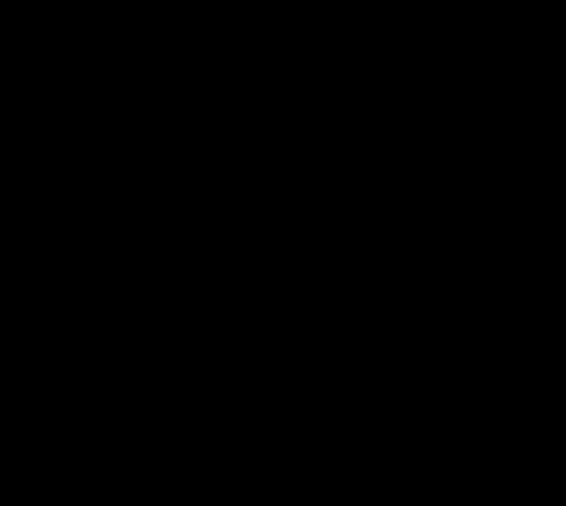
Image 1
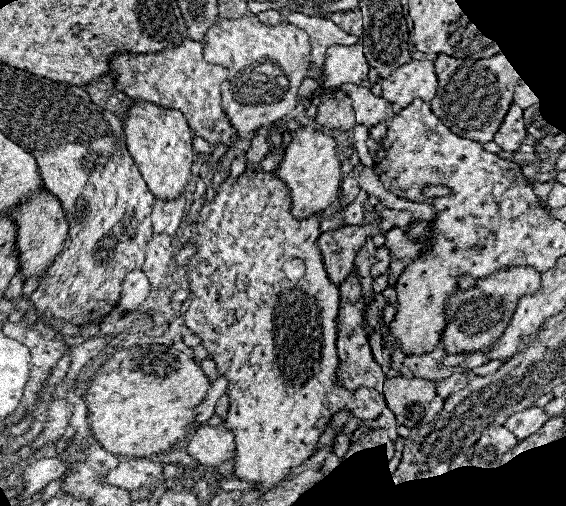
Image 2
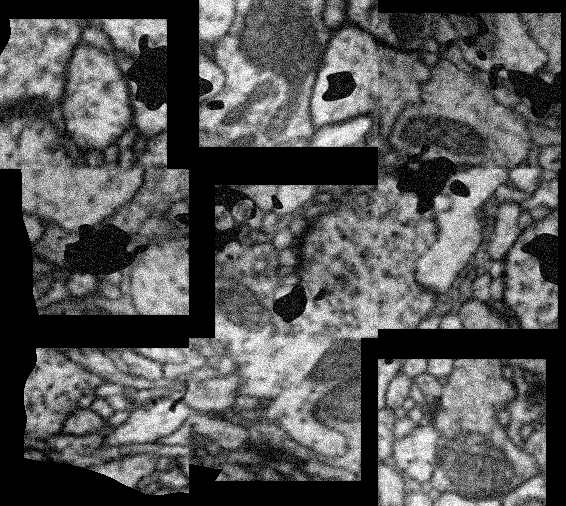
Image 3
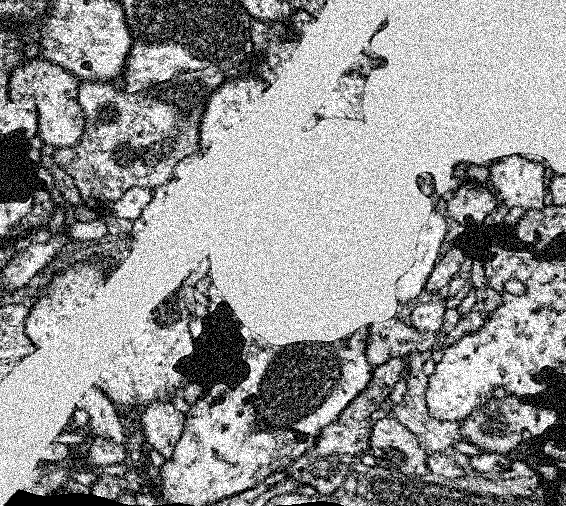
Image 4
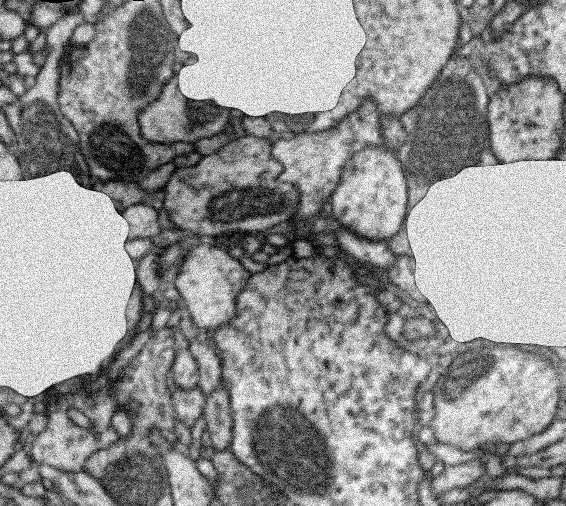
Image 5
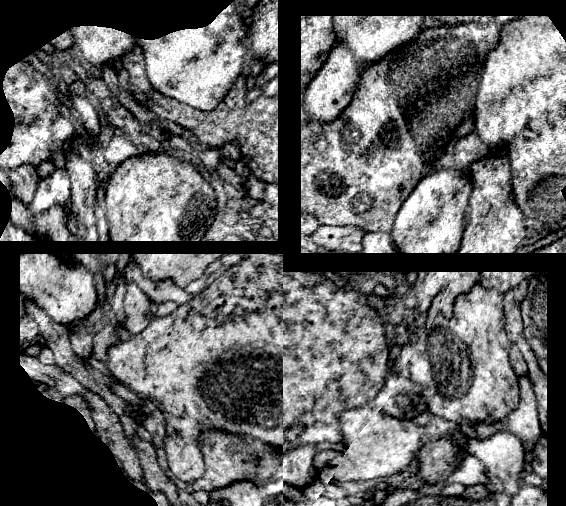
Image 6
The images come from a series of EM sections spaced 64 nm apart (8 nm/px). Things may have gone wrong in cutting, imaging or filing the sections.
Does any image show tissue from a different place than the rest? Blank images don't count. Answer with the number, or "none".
none

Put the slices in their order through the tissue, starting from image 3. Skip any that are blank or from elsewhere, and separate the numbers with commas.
3, 5, 6, 2, 4

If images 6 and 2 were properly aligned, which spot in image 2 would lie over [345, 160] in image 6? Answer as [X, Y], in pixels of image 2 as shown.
[94, 224]

